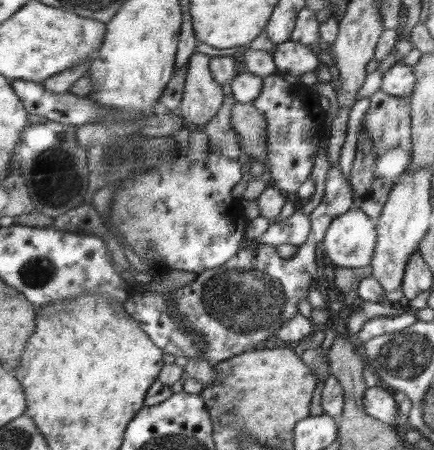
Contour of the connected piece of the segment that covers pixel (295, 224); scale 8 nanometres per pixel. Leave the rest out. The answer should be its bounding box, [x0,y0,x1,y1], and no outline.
[259,210,311,247]

